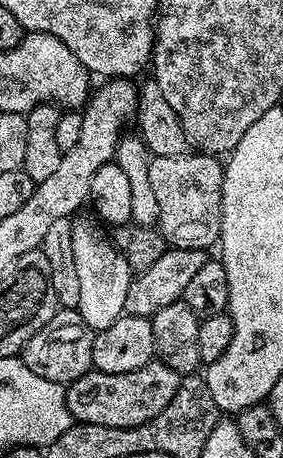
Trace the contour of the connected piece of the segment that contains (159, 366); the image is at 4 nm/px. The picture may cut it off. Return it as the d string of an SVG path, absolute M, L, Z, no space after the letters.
M161 360L145 363L137 371L100 373L92 371L66 386L67 406L76 422L97 427L137 427L149 423L153 415L161 415L169 407L169 399L177 395L181 375Z

